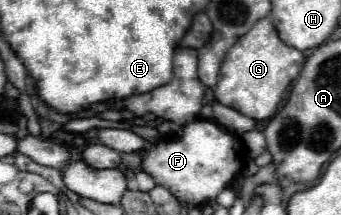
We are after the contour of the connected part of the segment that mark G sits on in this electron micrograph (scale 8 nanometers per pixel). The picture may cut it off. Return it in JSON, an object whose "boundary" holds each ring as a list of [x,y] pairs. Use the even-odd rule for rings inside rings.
{"boundary":[[[264,17],[246,35],[242,35],[226,53],[218,85],[214,87],[214,97],[218,103],[228,105],[256,121],[270,119],[276,113],[278,103],[282,101],[288,85],[300,75],[302,65],[304,53],[282,43],[272,21]]]}

